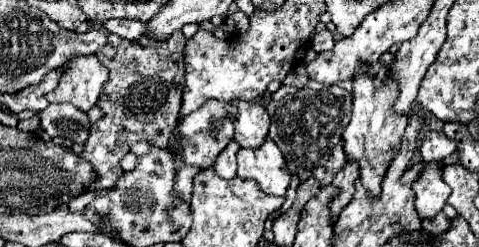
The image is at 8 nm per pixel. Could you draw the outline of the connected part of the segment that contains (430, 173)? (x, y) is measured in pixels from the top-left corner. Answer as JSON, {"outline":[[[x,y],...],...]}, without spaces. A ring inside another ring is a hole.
{"outline":[[[431,161],[427,163],[427,169],[423,169],[423,177],[419,177],[419,181],[413,185],[413,191],[417,195],[415,209],[421,219],[435,217],[447,203],[451,187],[441,179],[441,171],[443,163]]]}

